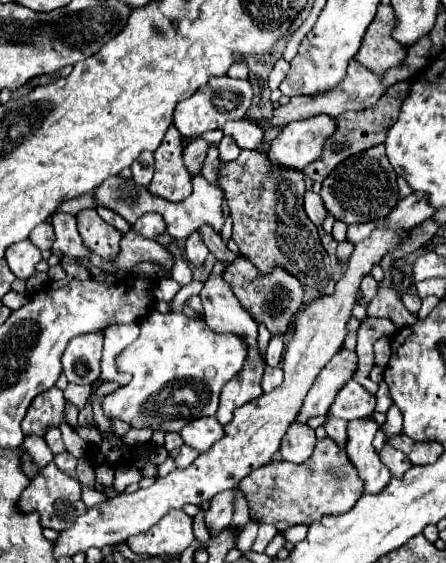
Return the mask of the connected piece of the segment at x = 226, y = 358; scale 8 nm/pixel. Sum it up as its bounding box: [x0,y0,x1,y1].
[101,309,247,431]

